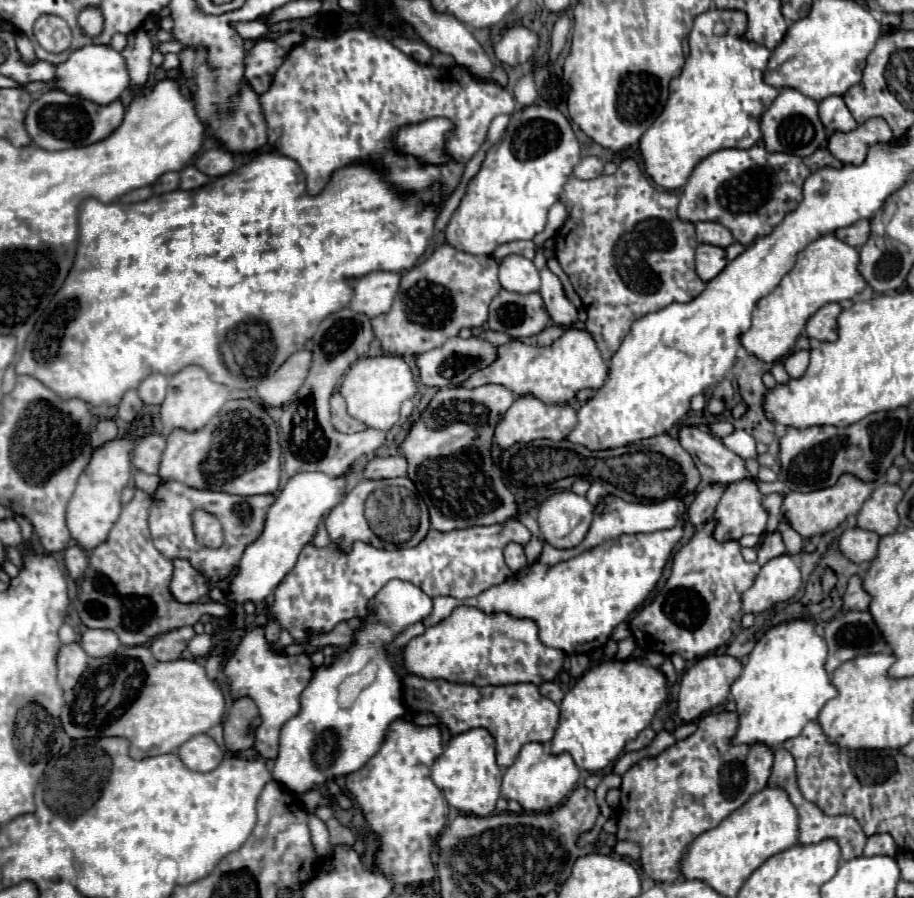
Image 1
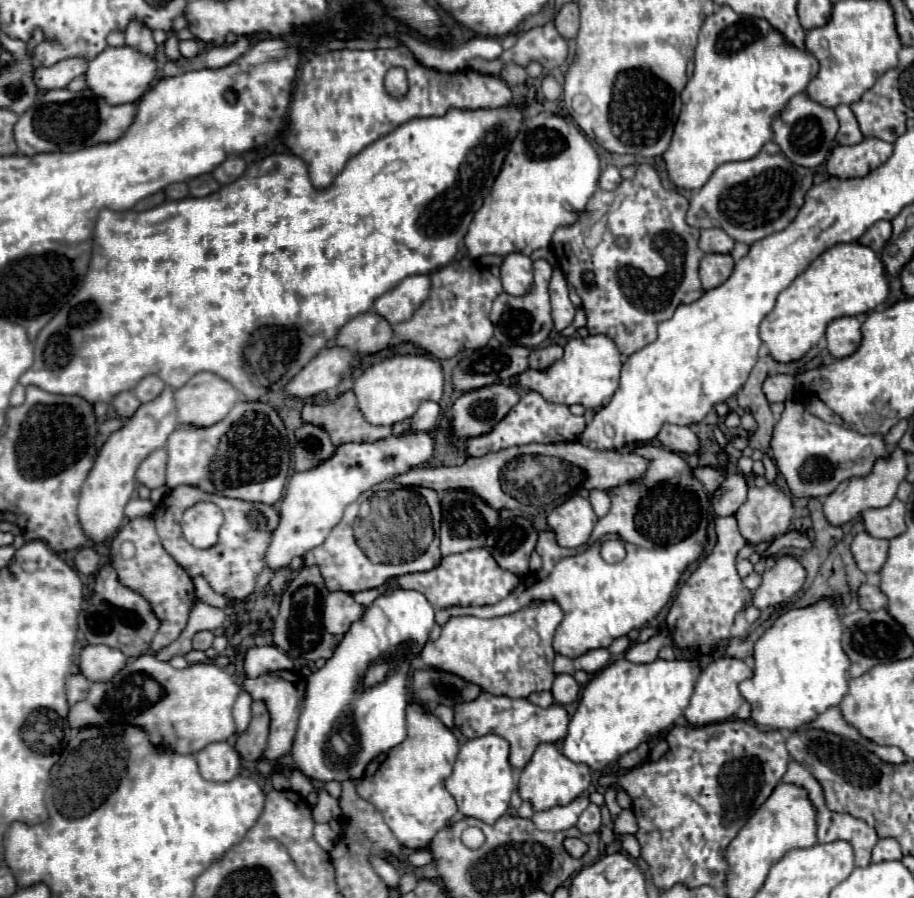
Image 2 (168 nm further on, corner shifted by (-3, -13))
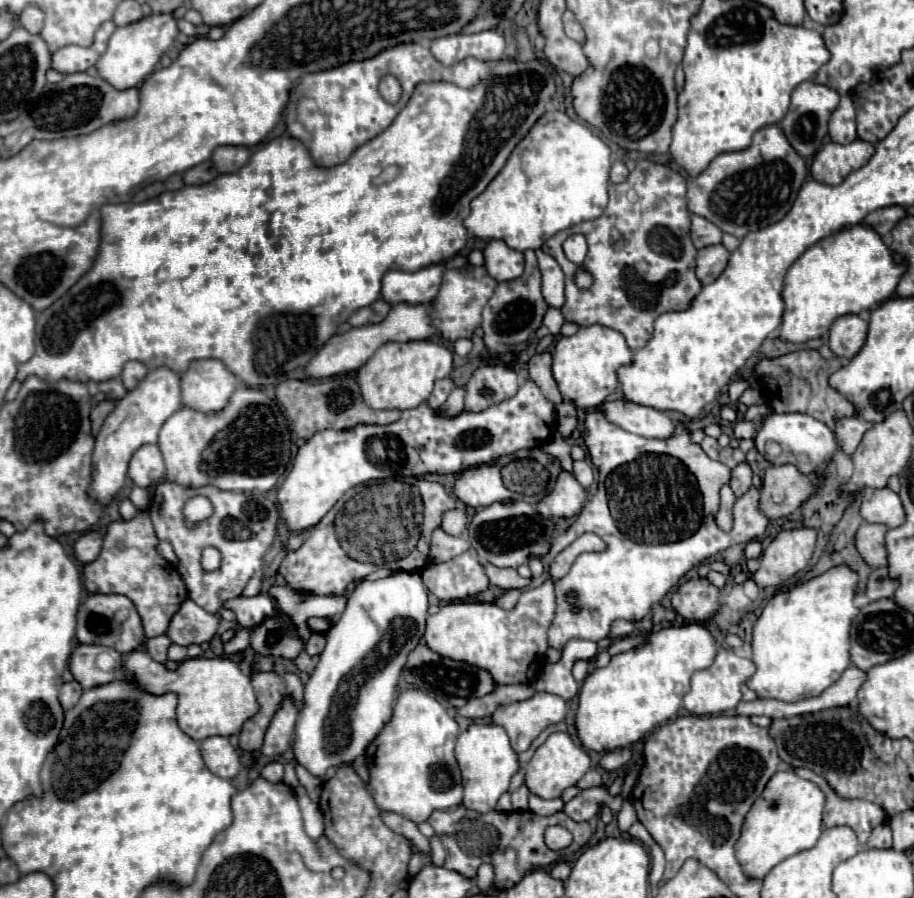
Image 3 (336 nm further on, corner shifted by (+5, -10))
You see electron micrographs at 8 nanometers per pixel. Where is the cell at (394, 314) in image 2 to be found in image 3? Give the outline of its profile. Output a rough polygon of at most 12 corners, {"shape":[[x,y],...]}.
{"shape":[[455,256],[417,272],[391,270],[381,296],[391,304],[431,302],[443,272],[467,260]]}

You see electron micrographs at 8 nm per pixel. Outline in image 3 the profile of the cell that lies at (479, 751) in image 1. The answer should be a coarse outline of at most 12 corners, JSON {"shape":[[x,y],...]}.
{"shape":[[471,724],[455,756],[463,806],[495,810],[519,758],[503,726]]}

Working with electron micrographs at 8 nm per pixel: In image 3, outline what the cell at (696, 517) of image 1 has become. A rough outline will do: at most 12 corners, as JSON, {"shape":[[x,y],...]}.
{"shape":[[747,462],[731,470],[731,484],[737,498],[751,488],[753,470]]}

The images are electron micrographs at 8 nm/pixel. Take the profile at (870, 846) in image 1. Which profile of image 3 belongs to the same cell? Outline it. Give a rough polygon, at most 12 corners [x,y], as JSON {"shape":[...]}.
{"shape":[[889,826],[873,828],[869,848],[891,848],[893,838]]}

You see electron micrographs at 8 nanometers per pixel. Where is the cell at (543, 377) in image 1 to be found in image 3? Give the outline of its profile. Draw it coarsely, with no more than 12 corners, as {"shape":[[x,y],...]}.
{"shape":[[593,324],[559,338],[553,376],[577,408],[619,388],[633,350]]}

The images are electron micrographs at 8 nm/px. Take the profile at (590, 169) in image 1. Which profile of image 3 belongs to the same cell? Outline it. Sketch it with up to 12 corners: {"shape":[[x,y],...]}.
{"shape":[[621,160],[613,162],[611,182],[623,182],[629,176]]}

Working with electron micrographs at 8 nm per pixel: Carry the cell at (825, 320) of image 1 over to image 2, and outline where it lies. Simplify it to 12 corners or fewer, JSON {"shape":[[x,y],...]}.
{"shape":[[839,317],[827,325],[827,351],[851,355],[861,343],[861,323]]}

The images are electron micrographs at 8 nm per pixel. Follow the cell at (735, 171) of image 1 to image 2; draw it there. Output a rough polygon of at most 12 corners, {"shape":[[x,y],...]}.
{"shape":[[769,141],[719,165],[687,223],[753,245],[795,219],[813,171]]}

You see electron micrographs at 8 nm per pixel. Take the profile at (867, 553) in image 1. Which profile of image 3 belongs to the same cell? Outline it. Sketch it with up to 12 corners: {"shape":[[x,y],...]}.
{"shape":[[861,524],[855,544],[863,560],[887,566],[885,524]]}

